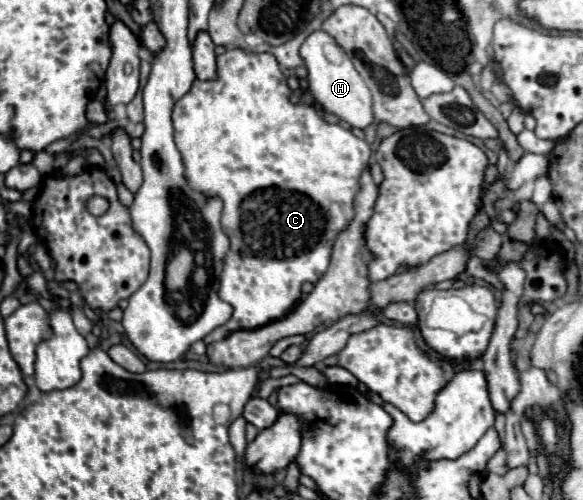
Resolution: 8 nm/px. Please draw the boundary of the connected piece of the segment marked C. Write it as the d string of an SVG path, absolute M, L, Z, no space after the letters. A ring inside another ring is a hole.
M234 48L234 50L226 50L224 54L220 54L216 58L216 78L214 80L196 80L190 88L190 92L180 98L172 110L172 122L174 122L174 142L182 154L182 162L184 162L184 176L186 176L186 182L190 184L192 190L196 192L202 192L204 196L218 196L222 202L224 202L224 208L222 208L222 230L224 234L230 238L230 250L226 252L224 256L224 268L222 268L222 274L220 274L220 288L218 288L218 296L228 302L234 312L232 312L232 318L214 328L204 340L206 344L210 342L218 342L222 340L224 336L228 336L228 332L234 332L234 330L252 330L252 328L258 328L258 326L264 326L264 324L270 324L274 320L280 320L284 318L296 304L298 300L302 298L302 284L304 282L312 282L316 284L328 270L328 264L330 264L330 254L332 254L332 242L336 240L336 232L332 230L332 226L328 226L328 210L334 202L338 202L338 206L342 208L344 212L344 224L352 220L354 212L352 212L352 200L356 196L356 188L358 188L358 180L360 180L360 172L368 166L368 160L372 156L372 148L370 144L366 144L362 138L354 136L350 130L346 130L344 126L340 124L328 124L322 120L320 112L316 106L312 104L294 104L290 100L290 88L286 84L286 78L276 62L276 58L272 54L256 54L256 52L246 52L246 50L240 50L240 48Z

